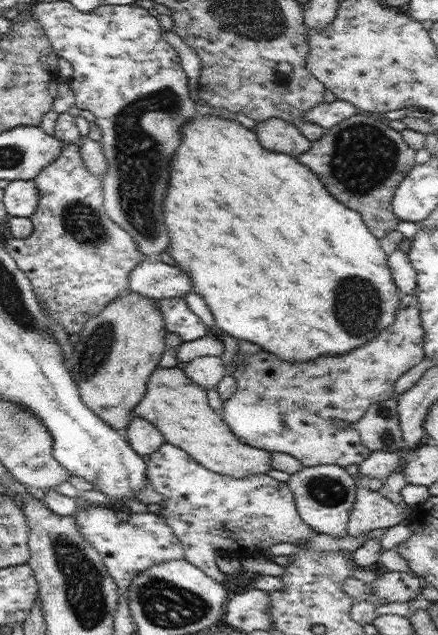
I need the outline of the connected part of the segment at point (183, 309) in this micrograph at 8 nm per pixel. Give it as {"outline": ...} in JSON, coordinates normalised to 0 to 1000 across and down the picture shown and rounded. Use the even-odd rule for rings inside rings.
{"outline":[[[420,468],[358,472],[384,523],[397,523],[416,539],[436,539],[477,526],[477,517],[427,482]]]}

